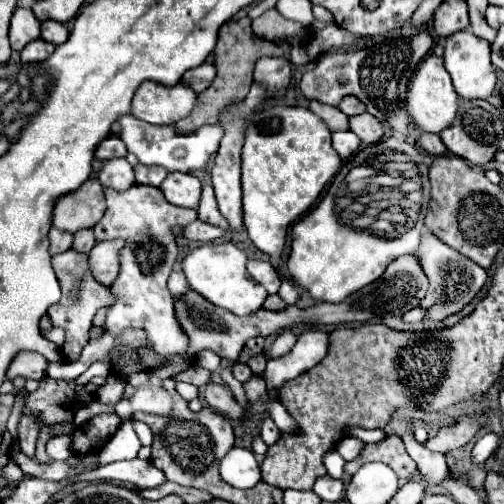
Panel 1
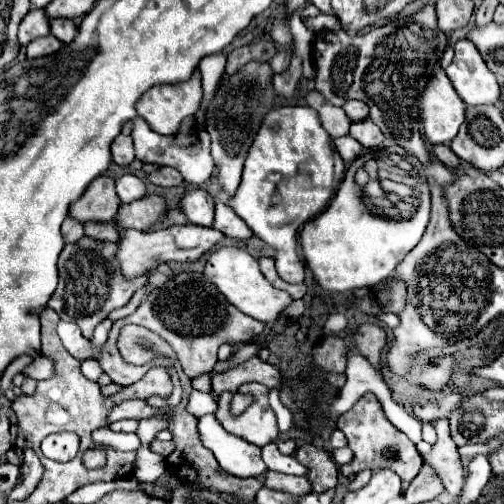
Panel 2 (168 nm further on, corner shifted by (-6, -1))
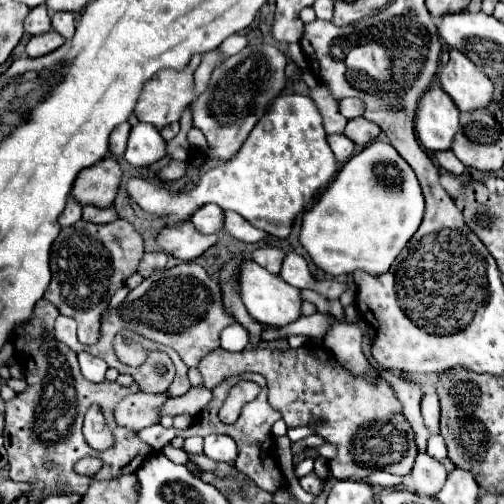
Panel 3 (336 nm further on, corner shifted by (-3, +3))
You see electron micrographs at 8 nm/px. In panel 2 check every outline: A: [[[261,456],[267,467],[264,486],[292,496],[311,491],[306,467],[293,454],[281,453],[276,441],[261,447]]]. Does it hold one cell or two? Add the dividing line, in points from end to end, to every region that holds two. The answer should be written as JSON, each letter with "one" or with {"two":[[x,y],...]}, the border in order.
{"A":{"two":[[267,471],[275,470],[295,475],[305,475]]}}

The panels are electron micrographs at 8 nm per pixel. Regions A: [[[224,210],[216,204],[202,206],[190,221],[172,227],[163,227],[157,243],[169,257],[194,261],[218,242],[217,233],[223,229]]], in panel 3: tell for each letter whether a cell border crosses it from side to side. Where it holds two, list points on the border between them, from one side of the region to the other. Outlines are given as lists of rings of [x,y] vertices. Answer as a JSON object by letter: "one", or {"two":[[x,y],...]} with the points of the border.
{"A":{"two":[[190,221],[202,233],[216,233]]}}

